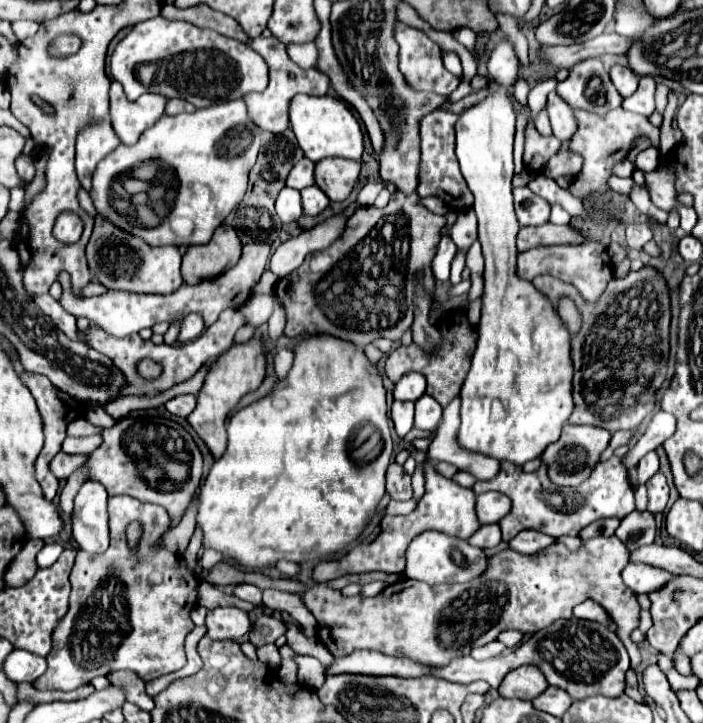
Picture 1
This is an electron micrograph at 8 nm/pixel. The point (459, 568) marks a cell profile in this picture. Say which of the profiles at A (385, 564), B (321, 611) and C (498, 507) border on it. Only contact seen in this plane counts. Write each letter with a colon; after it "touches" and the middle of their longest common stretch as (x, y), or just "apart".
A: touches (422, 532)
B: touches (449, 583)
C: apart

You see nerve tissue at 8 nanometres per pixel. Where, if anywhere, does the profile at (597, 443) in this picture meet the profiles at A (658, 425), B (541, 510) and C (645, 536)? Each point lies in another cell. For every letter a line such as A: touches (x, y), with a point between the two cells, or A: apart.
A: apart
B: touches (566, 486)
C: apart

